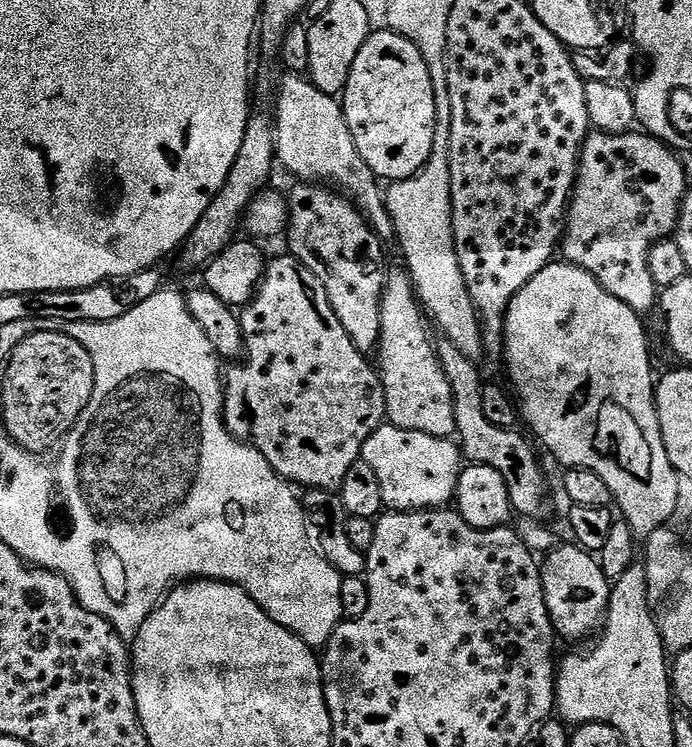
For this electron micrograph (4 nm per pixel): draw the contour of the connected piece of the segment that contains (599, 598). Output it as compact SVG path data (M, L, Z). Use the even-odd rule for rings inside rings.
M572 542L565 548L553 547L544 557L540 577L555 635L568 640L580 640L592 631L593 635L608 611L610 580L603 574L601 561Z

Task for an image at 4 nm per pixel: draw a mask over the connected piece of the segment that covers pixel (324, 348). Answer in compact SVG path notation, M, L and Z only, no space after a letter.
M285 254L281 260L276 260L267 265L260 287L256 289L256 295L252 301L245 305L239 313L240 326L244 335L244 350L242 362L231 365L232 368L223 373L222 379L226 385L224 394L224 424L229 432L233 434L244 434L249 432L250 443L270 462L270 466L277 474L293 485L299 486L304 490L314 488L327 488L329 490L339 489L340 484L346 478L346 470L354 466L354 462L361 459L364 451L364 440L375 428L379 428L385 423L386 413L384 411L384 384L380 380L380 373L375 367L368 365L369 357L363 352L359 352L350 342L350 334L342 330L342 322L338 322L338 314L334 314L334 306L330 306L330 298L326 298L326 290L322 282L301 260Z

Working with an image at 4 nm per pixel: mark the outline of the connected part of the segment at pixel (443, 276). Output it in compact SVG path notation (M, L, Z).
M447 114L437 115L436 137L433 139L430 157L431 167L415 178L389 183L388 192L386 188L386 204L388 200L388 212L392 215L392 224L396 227L396 236L400 239L401 250L404 251L404 260L408 263L406 271L412 277L416 298L420 301L423 311L430 317L433 325L436 323L444 331L441 332L443 339L454 342L454 346L458 346L462 354L476 358L484 352L480 318L464 285L462 270L458 266L458 254L452 233L452 182L445 178L448 170L451 121L451 116Z

